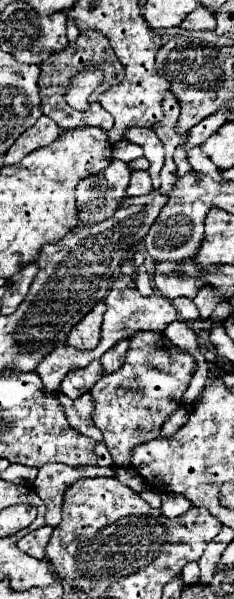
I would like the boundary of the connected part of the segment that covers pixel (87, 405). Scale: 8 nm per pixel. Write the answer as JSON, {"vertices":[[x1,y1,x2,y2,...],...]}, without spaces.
{"vertices":[[89,393,81,395,79,399,69,399,67,395,59,395,61,405,65,409,65,415,71,423,73,429,77,429,81,435,87,435,95,441,101,441,103,437,99,435,99,429,95,427,93,419,91,419,91,411,93,411,93,399]]}

